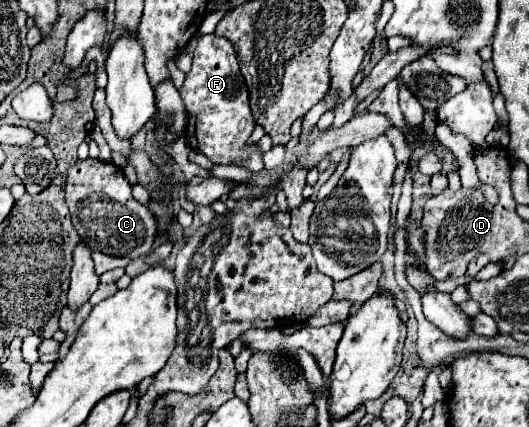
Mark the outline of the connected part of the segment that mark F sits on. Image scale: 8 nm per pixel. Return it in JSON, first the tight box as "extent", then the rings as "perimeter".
{"extent":[181,33,263,173],"perimeter":[[[215,33],[201,35],[193,67],[181,87],[181,97],[189,115],[185,137],[191,149],[209,157],[211,163],[241,165],[253,173],[263,169],[263,151],[259,149],[259,143],[247,145],[247,139],[255,129],[255,121],[249,107],[249,89],[239,71],[239,59],[231,41],[217,37]]]}

